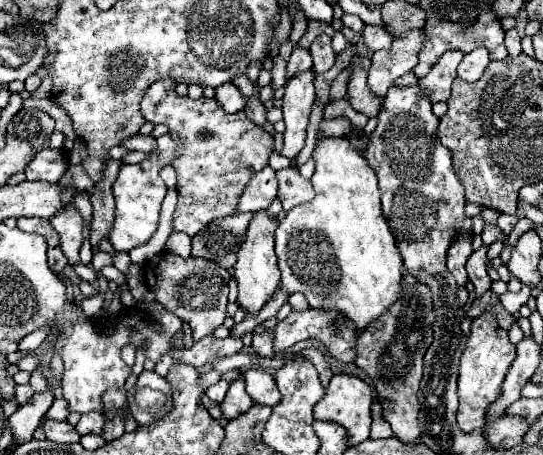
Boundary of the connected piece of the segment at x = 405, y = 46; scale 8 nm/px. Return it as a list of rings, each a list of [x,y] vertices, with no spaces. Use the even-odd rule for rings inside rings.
[[[410,31],[404,39],[394,39],[392,49],[376,51],[368,71],[368,87],[376,97],[386,97],[396,79],[412,71],[418,61],[418,51],[424,43],[422,31]]]

